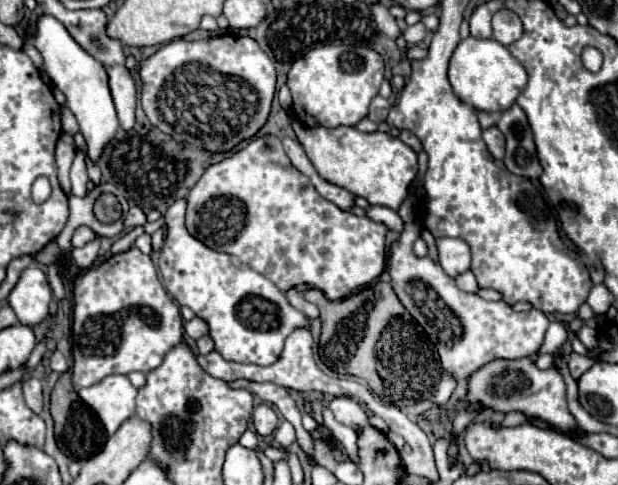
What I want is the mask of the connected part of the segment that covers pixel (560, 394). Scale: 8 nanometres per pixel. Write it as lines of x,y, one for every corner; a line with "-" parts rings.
530,358
520,360
492,360
468,376
468,392
464,408
478,414
486,408
494,412
522,412
528,418
538,418
546,422
552,430
564,434
582,434
584,430
576,424
576,418
568,410
566,384
556,368
538,370

